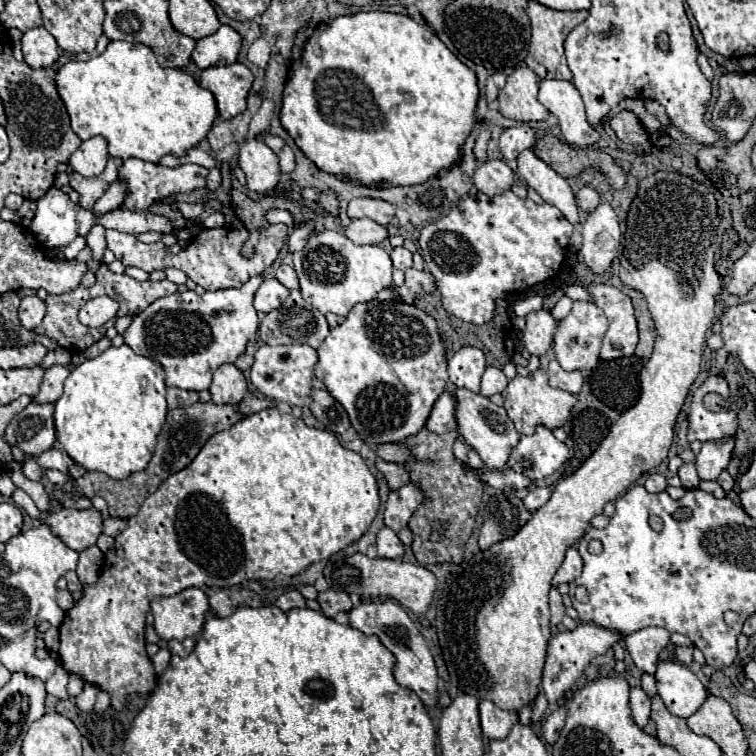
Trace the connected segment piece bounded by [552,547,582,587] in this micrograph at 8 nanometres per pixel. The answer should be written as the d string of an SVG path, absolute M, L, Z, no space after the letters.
M570 547L566 551L566 559L564 563L558 567L554 579L552 579L552 585L560 585L560 583L572 583L578 575L582 573L582 557L578 555L578 551L574 547Z

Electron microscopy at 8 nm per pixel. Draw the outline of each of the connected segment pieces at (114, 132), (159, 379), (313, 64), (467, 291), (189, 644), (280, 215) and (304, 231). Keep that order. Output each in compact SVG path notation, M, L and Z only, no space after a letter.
M110 41L110 45L106 47L106 51L104 51L102 55L94 57L94 59L88 59L88 61L68 61L68 63L58 71L58 75L56 75L56 85L58 85L58 93L60 93L62 101L64 101L64 105L66 105L66 109L68 109L68 115L70 115L70 123L72 123L74 133L76 133L82 141L86 141L86 139L90 139L90 137L94 137L94 135L102 135L102 137L108 141L108 153L110 153L112 157L120 157L120 159L136 157L136 159L142 159L142 161L154 161L154 163L158 163L164 155L184 157L188 149L196 147L196 145L208 135L208 131L212 129L214 119L218 117L216 99L214 99L214 95L212 95L208 89L200 87L200 85L194 81L194 77L188 75L188 73L184 73L182 69L162 69L162 67L158 65L156 55L152 53L152 49L146 47L146 45L142 45L142 43Z
M128 345L110 347L110 349L104 351L102 355L94 357L94 359L88 359L88 361L84 361L82 365L78 365L78 367L70 373L70 377L64 381L64 393L62 393L62 397L56 401L56 413L54 413L56 439L58 439L60 447L62 447L62 451L68 453L68 455L74 459L74 463L82 465L84 469L106 473L106 475L112 477L112 479L126 479L126 477L130 477L132 473L142 471L142 469L148 465L148 461L152 459L152 453L154 453L154 449L156 449L156 437L158 437L158 433L160 433L160 429L162 429L162 425L164 425L164 421L166 421L166 411L168 411L168 407L166 407L166 385L164 385L164 369L162 369L162 365L154 363L154 361L148 359L148 357L136 355Z
M356 13L346 17L336 17L328 25L322 25L316 29L316 33L308 39L304 53L302 53L302 65L296 69L287 80L282 96L280 121L288 135L294 139L294 143L302 149L302 153L316 163L316 167L326 173L332 173L336 177L348 177L358 179L362 185L374 185L374 183L390 183L390 185L418 185L426 179L434 177L440 169L452 167L460 159L460 145L464 145L466 137L470 135L474 127L474 113L478 103L478 81L476 73L468 69L438 37L430 25L416 23L412 17L396 15L396 13Z
M506 191L494 197L476 193L462 199L456 207L450 209L446 217L422 229L418 245L426 269L438 283L444 309L462 321L482 325L494 317L496 299L556 277L564 261L570 237L572 223L562 215L560 209L548 203L536 205L532 199L520 199L512 191Z
M192 637L190 639L184 639L184 641L170 641L168 643L168 651L172 655L178 655L178 657L188 657L192 653L194 645L196 645L196 641Z
M270 209L268 213L266 213L266 221L271 225L283 223L288 227L300 227L300 223L295 223L291 213L284 213L284 209Z
M304 223L304 227L294 229L294 231L288 235L288 241L286 241L288 251L290 251L290 253L296 253L296 251L304 249L310 233L314 233L314 225L312 225L312 223Z

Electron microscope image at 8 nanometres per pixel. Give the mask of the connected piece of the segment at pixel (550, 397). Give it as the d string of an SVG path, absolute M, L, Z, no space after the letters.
M536 369L534 375L516 375L504 389L502 397L504 397L504 409L508 411L510 421L516 425L516 429L522 435L532 435L538 425L544 425L550 431L562 427L568 421L570 411L578 401L576 395L550 387L548 375L542 369Z

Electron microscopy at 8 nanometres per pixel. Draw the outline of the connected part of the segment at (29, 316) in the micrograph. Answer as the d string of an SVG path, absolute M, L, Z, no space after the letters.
M32 295L32 297L24 297L20 307L18 307L18 319L20 323L26 327L26 329L36 329L42 319L44 319L44 313L46 313L46 305L40 297Z

